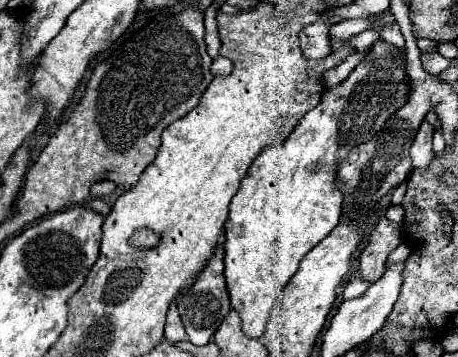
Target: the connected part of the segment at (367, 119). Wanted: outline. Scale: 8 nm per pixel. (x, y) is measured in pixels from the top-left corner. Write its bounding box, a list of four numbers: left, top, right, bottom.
[224,41,410,337]

